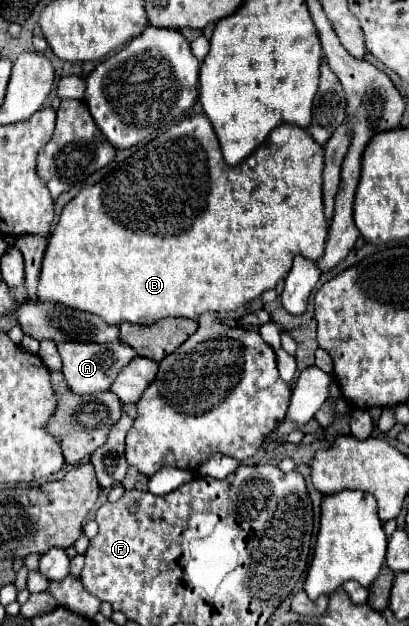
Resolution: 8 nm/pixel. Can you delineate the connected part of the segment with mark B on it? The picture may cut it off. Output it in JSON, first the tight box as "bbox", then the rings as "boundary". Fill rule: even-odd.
{"bbox":[37,115,327,325],"boundary":[[[187,115],[179,123],[175,123],[165,133],[157,135],[153,141],[137,149],[129,159],[125,159],[117,169],[113,169],[99,183],[85,187],[79,191],[75,199],[71,199],[61,217],[49,235],[49,245],[41,263],[37,297],[41,301],[65,305],[69,309],[79,309],[87,313],[99,315],[109,325],[121,325],[123,321],[137,325],[153,325],[165,317],[185,317],[197,319],[201,313],[229,313],[237,307],[257,299],[263,291],[275,289],[279,281],[283,281],[291,269],[293,257],[303,255],[311,261],[317,261],[325,251],[327,227],[323,217],[323,167],[325,167],[325,149],[319,145],[307,129],[299,125],[279,125],[271,131],[267,141],[257,147],[241,165],[227,165],[219,147],[219,139],[215,135],[213,125],[205,115]]]}

